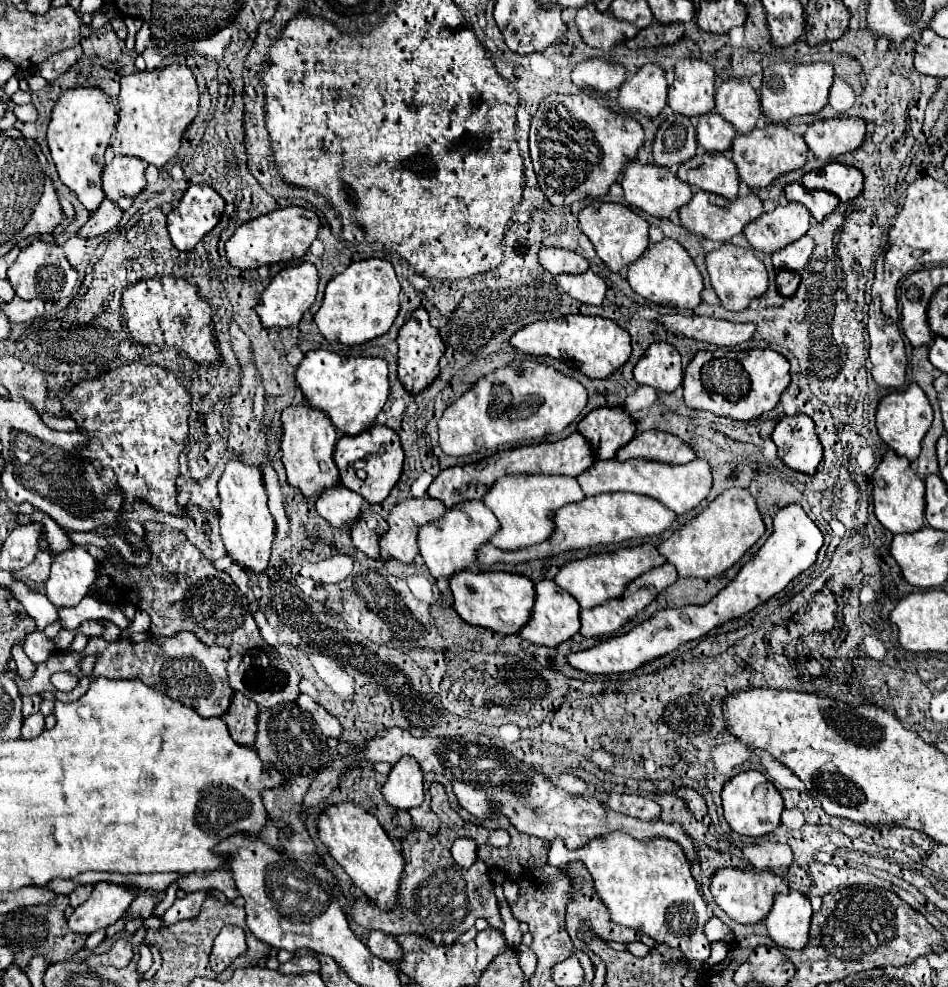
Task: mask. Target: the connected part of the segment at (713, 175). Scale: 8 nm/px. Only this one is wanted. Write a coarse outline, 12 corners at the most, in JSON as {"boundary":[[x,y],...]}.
{"boundary":[[722,153],[678,165],[680,181],[732,201],[736,165]]}

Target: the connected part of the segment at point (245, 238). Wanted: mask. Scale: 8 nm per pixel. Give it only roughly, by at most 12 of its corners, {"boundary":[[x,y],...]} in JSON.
{"boundary":[[284,207],[240,225],[226,241],[232,267],[304,257],[318,215]]}

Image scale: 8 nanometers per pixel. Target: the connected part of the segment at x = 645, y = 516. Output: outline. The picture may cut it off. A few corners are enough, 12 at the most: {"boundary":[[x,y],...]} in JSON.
{"boundary":[[598,493],[554,513],[548,541],[480,547],[478,565],[522,563],[666,531],[676,513],[652,497]]}

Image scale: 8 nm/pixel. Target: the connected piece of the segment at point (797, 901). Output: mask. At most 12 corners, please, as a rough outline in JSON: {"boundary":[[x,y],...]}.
{"boundary":[[776,895],[764,919],[778,947],[804,949],[812,907],[806,895]]}

